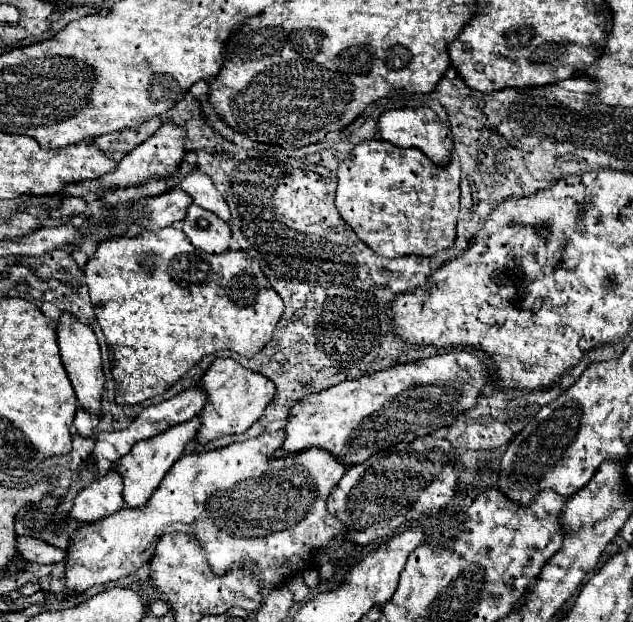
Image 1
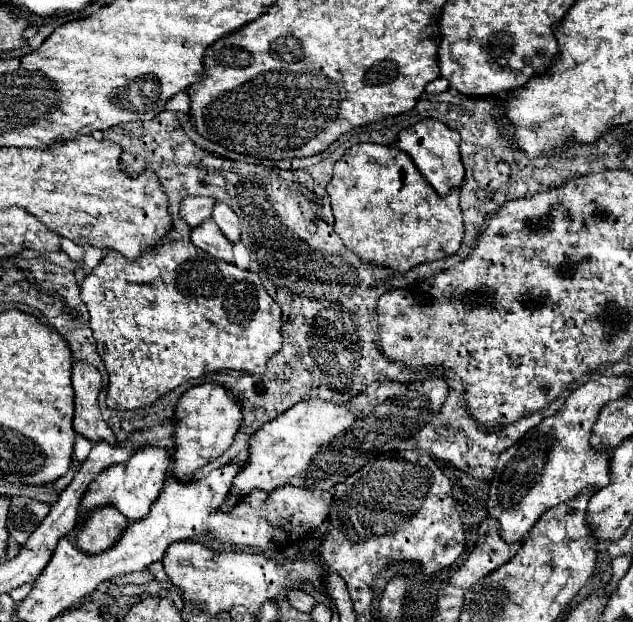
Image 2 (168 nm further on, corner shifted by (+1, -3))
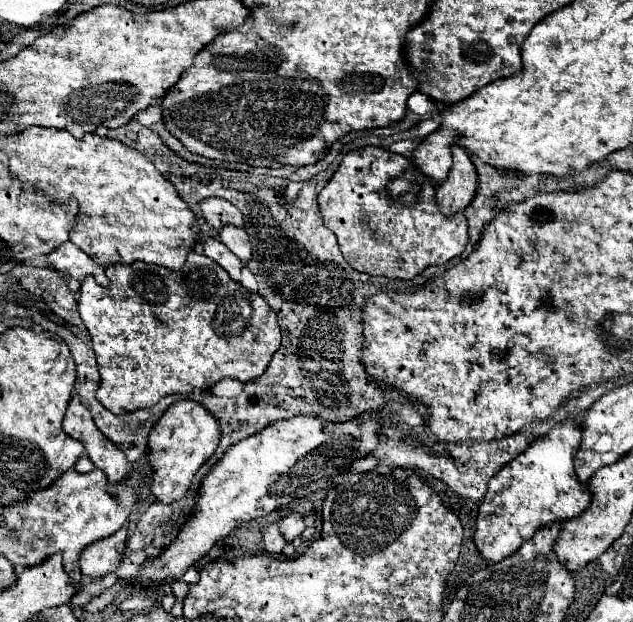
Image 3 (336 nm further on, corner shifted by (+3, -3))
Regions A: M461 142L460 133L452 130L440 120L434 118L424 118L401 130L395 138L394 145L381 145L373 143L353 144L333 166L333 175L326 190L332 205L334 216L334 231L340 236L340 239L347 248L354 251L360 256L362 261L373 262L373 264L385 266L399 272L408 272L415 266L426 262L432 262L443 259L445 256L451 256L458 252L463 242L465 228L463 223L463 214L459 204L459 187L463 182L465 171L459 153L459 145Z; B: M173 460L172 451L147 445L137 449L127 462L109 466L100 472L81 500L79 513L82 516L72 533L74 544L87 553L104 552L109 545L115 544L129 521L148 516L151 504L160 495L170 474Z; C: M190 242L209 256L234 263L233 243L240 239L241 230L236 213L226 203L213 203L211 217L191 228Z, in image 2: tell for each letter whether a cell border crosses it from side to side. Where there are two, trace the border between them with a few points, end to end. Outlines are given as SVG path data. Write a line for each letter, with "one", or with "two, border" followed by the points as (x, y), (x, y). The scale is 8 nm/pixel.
A: two, border (393, 145), (407, 153), (424, 178), (440, 195), (445, 195), (455, 185), (458, 187)
B: two, border (81, 514), (98, 504), (111, 503), (129, 520)
C: two, border (211, 216), (217, 227), (233, 242)

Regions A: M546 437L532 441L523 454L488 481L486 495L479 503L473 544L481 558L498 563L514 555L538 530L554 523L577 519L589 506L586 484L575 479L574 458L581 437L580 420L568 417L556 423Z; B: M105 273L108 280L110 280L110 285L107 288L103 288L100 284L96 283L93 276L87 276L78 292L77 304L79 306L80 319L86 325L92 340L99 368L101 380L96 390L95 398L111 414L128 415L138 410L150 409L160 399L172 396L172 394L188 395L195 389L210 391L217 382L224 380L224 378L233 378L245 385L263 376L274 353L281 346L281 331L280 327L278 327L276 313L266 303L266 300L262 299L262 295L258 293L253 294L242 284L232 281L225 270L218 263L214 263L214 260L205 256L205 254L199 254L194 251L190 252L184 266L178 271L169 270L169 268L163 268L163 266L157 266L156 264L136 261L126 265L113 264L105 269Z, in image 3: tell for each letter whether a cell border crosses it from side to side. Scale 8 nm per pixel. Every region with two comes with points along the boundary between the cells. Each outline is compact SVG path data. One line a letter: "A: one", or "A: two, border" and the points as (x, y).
A: one
B: one

